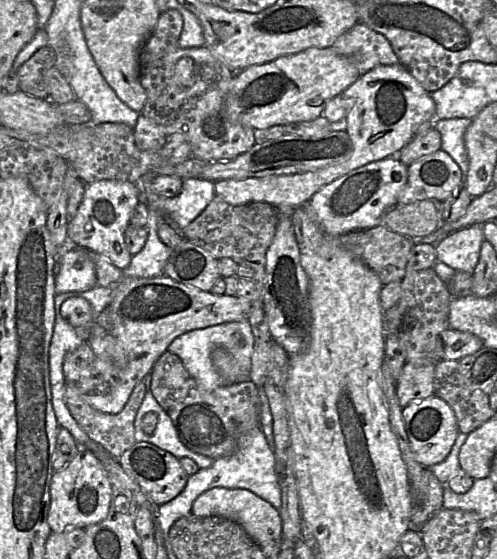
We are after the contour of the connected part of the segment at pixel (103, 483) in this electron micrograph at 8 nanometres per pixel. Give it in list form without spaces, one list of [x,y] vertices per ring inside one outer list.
[[[81,449],[65,469],[53,475],[48,514],[52,533],[62,533],[75,527],[87,528],[103,521],[109,512],[112,489],[102,462],[90,450]]]

